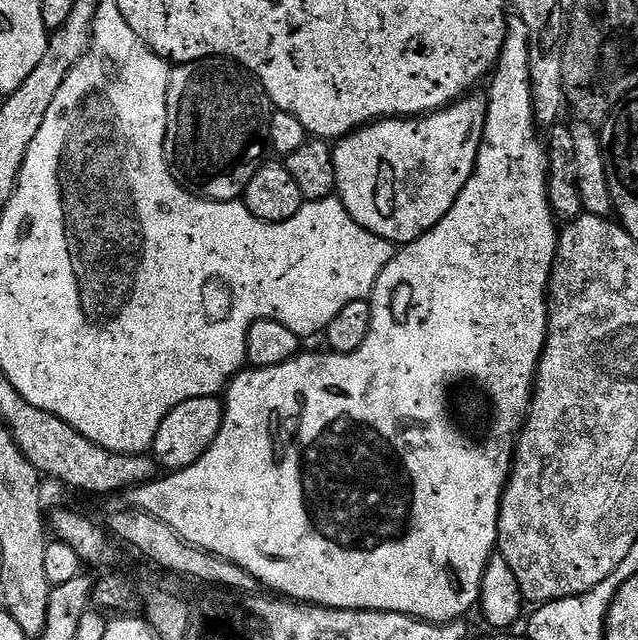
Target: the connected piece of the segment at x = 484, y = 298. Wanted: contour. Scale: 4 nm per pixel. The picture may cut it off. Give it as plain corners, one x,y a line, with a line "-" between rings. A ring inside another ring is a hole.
518,16
508,17
507,35
503,40
503,47
499,53
499,61
496,62
493,73
490,75
491,91
486,91
487,115
485,116
485,132
481,140
481,148
477,152
477,164
473,176
469,176
469,184
457,196
457,204
449,208
449,212
441,219
437,225
429,232
425,232
415,242
408,242
396,253
393,260
381,272
377,280
375,290
370,296
371,303
371,327
369,336
365,336
365,344
357,348
357,352
348,354
337,354
326,352
327,354
306,354
300,352
294,358
290,358
285,364
277,364
273,368
254,368
244,369
231,379
222,399
223,404
223,423
221,432
217,432
217,440
193,464
184,470
176,470
168,473
167,478
160,477
154,482
147,482
143,486
137,486
130,491
130,505
136,510
144,510
169,524
177,536
181,536
189,544
201,548
205,552
213,552
233,564
237,564
249,572
259,581
260,587
269,589
276,595
296,602
310,602
313,606
328,606
338,610
388,610
389,612
401,612
411,618
419,618
422,622
457,622
460,621
471,609
476,609
479,600
479,589
483,587
483,577
485,568
489,560
496,553
499,544
499,509
503,499
503,490
507,487
507,477
511,474
511,464
515,460
515,443
519,440
519,431
523,428
523,423
527,421
527,410
531,407
531,392
535,388
535,373
541,360
541,352
547,343
547,292
551,285
551,269
555,263
555,249
559,243
559,230
557,229
557,219
551,213
551,205
547,199
547,147
538,138
537,127
535,124
535,113
533,112
533,100
531,99
531,81
529,80
529,28
525,28
525,20

